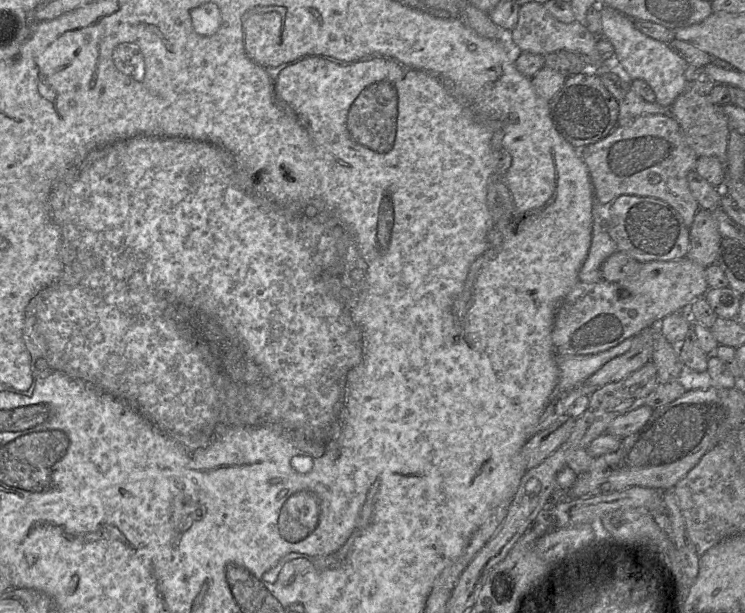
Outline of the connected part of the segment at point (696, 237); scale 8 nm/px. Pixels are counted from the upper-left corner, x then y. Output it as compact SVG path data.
M700 208L689 227L690 247L686 257L706 268L716 263L722 235L711 211Z

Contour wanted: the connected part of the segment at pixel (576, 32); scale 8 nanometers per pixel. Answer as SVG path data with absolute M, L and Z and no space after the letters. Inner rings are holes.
M530 2L520 7L519 18L515 28L509 33L509 42L517 52L547 55L553 52L570 51L578 54L586 63L588 71L599 72L602 66L601 56L596 49L598 37L586 26L575 21L563 23L556 19L544 4Z

